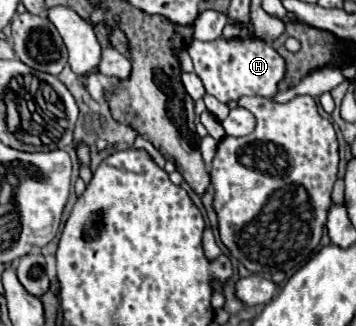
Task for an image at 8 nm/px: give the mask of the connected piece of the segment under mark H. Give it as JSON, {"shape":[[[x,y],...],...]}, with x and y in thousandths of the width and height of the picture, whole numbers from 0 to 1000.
{"shape":[[[612,113],[601,126],[539,126],[528,163],[545,187],[545,224],[562,236],[579,285],[601,291],[612,310],[669,310],[685,291],[736,291],[770,304],[787,279],[781,255],[803,230],[803,187],[781,156],[725,113],[702,120],[635,120]]]}

